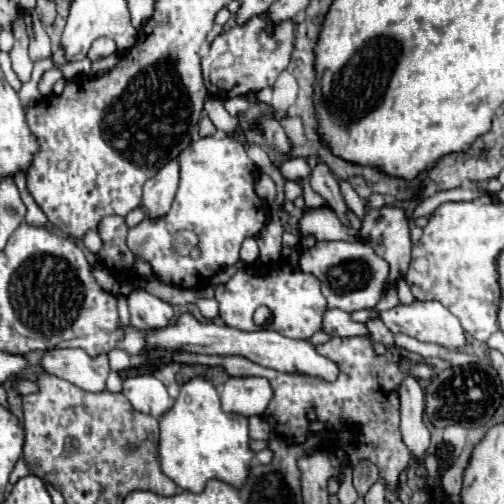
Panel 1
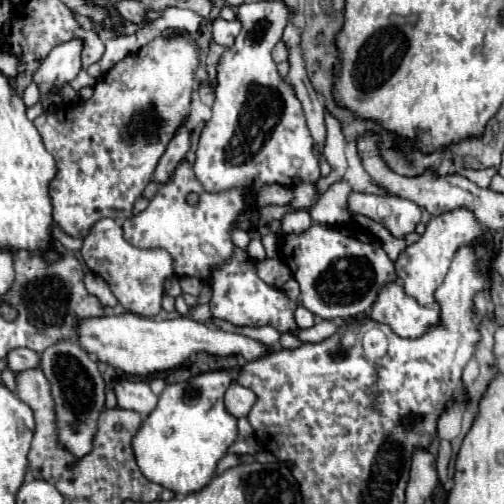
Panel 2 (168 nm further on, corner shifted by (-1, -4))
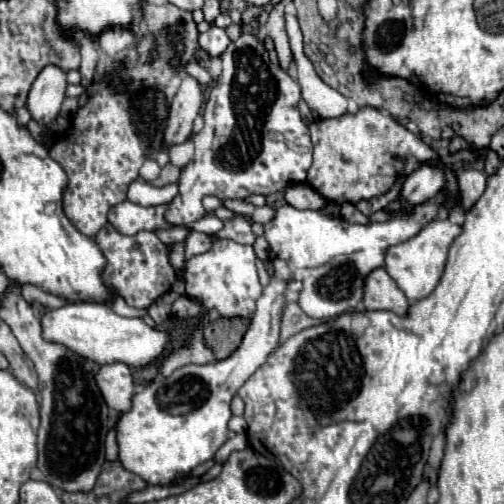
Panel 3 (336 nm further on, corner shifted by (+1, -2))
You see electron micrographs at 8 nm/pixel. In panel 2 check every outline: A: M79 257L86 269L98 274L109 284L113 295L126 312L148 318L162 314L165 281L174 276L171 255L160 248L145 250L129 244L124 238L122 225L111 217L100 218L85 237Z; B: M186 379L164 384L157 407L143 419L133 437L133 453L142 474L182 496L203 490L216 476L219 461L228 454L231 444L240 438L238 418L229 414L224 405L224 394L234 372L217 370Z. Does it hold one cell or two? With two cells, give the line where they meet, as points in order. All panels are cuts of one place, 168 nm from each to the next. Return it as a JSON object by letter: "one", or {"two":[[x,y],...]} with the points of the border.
{"A":"one","B":"one"}

